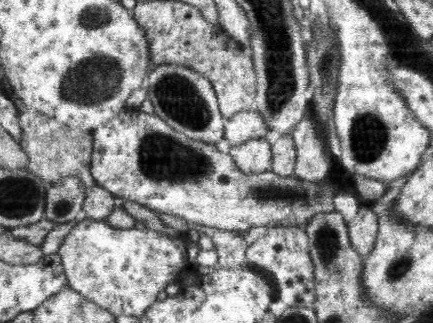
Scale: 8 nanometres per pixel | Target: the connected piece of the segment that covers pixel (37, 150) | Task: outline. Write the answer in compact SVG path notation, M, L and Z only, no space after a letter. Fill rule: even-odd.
M32 108L20 110L19 124L22 128L22 138L19 144L24 152L28 153L30 163L28 163L27 169L34 175L41 177L49 185L56 184L68 176L79 177L83 181L86 190L96 185L90 171L92 131L68 126Z

